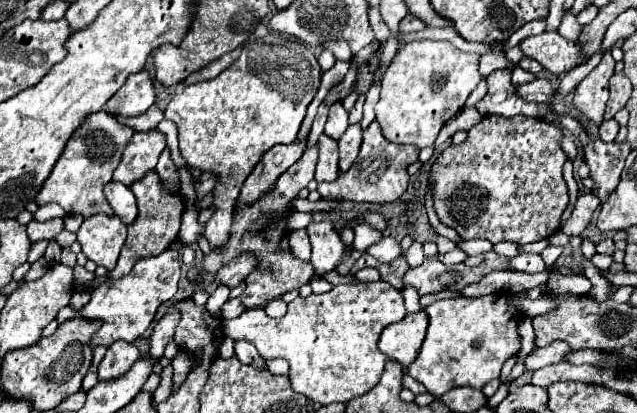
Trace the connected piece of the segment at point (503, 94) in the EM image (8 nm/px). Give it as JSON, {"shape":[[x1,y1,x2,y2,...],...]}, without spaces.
{"shape":[[497,70,487,78,489,90,481,102,477,102,477,110,487,116,487,114,499,114,499,116,531,116,531,118,543,118,551,108,545,104,533,104,519,100,515,86,511,84,511,70]]}

